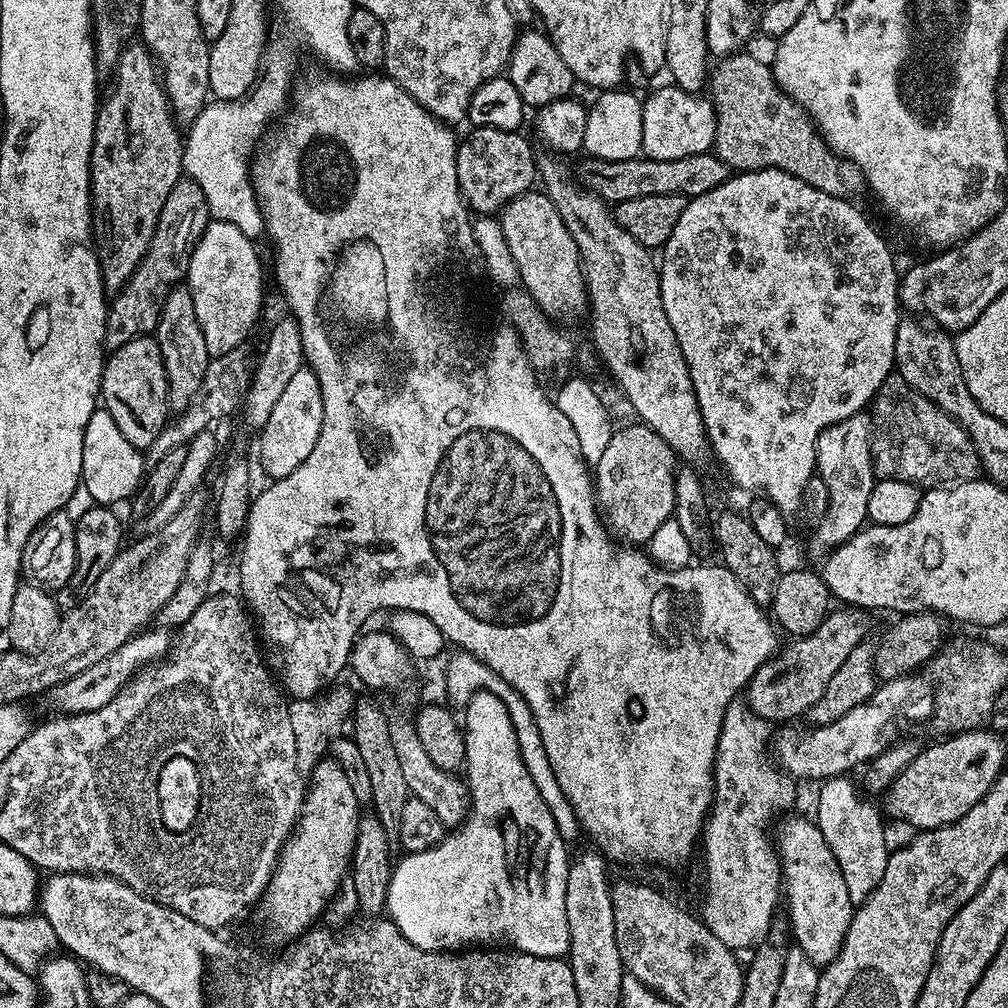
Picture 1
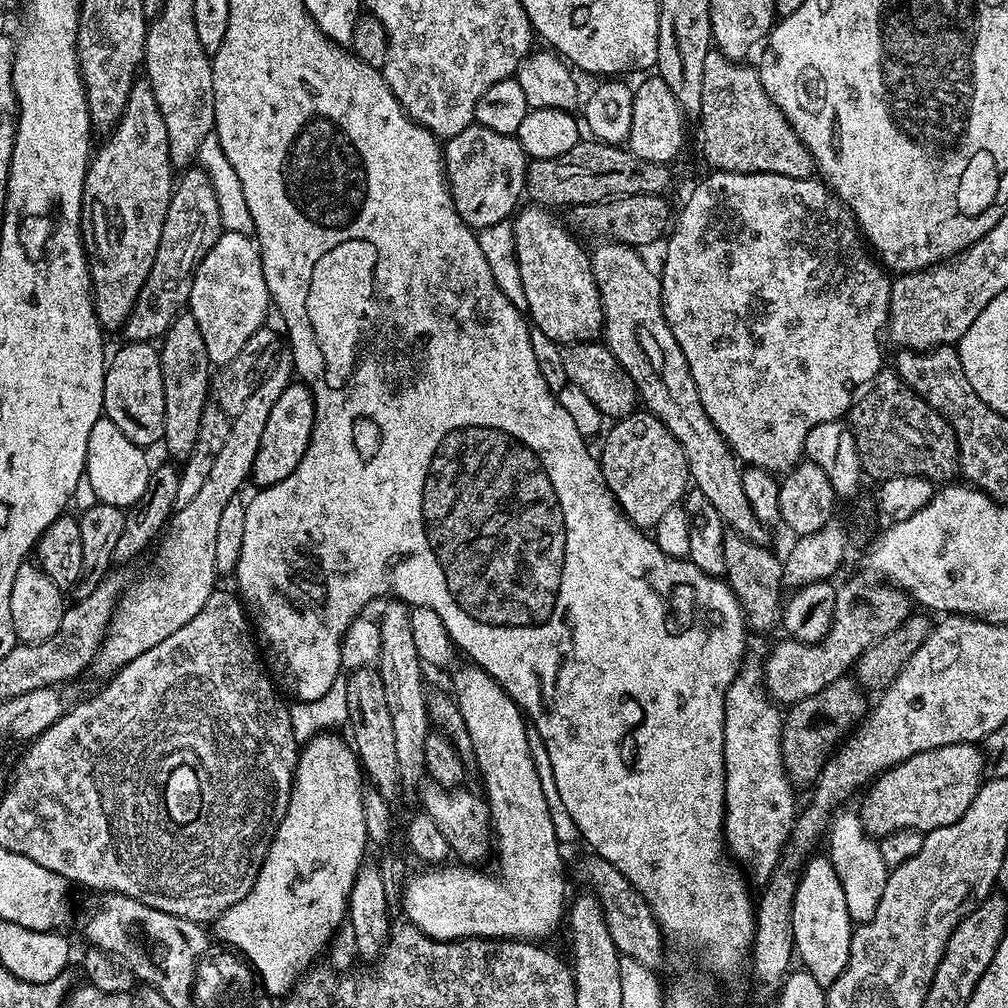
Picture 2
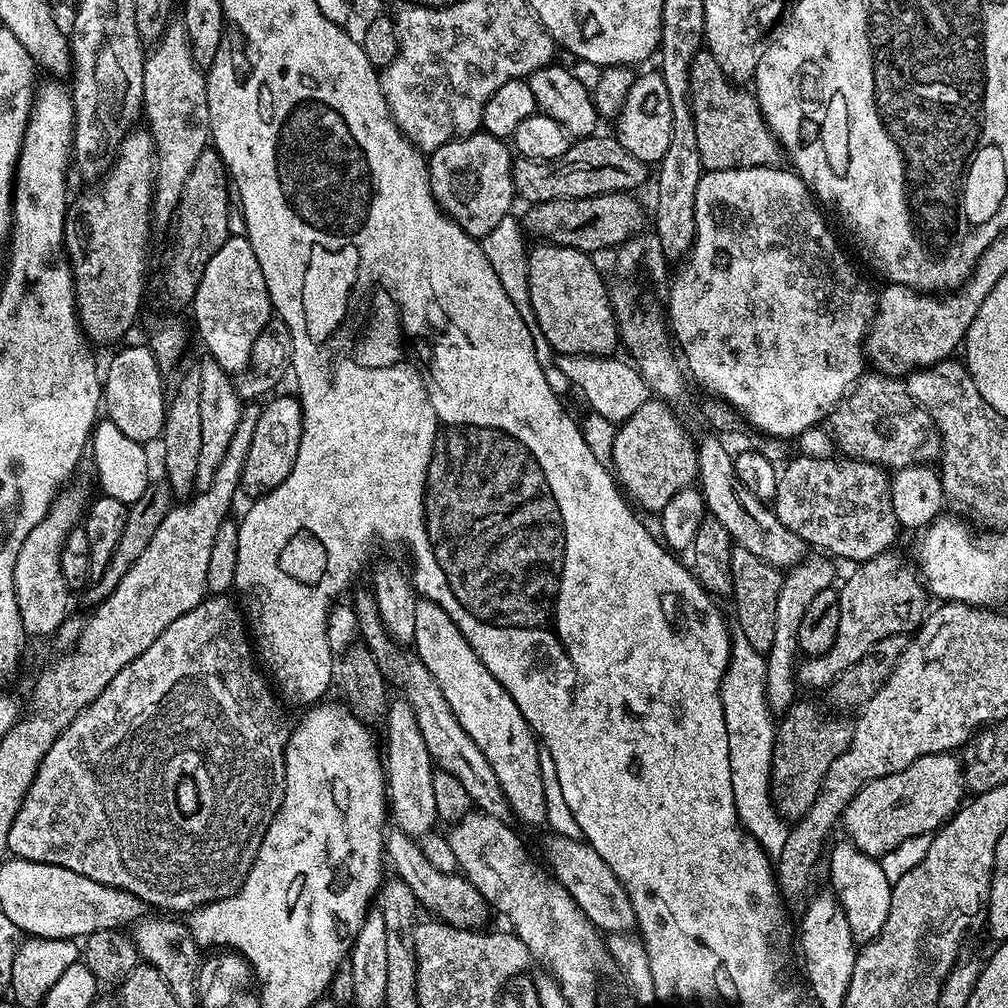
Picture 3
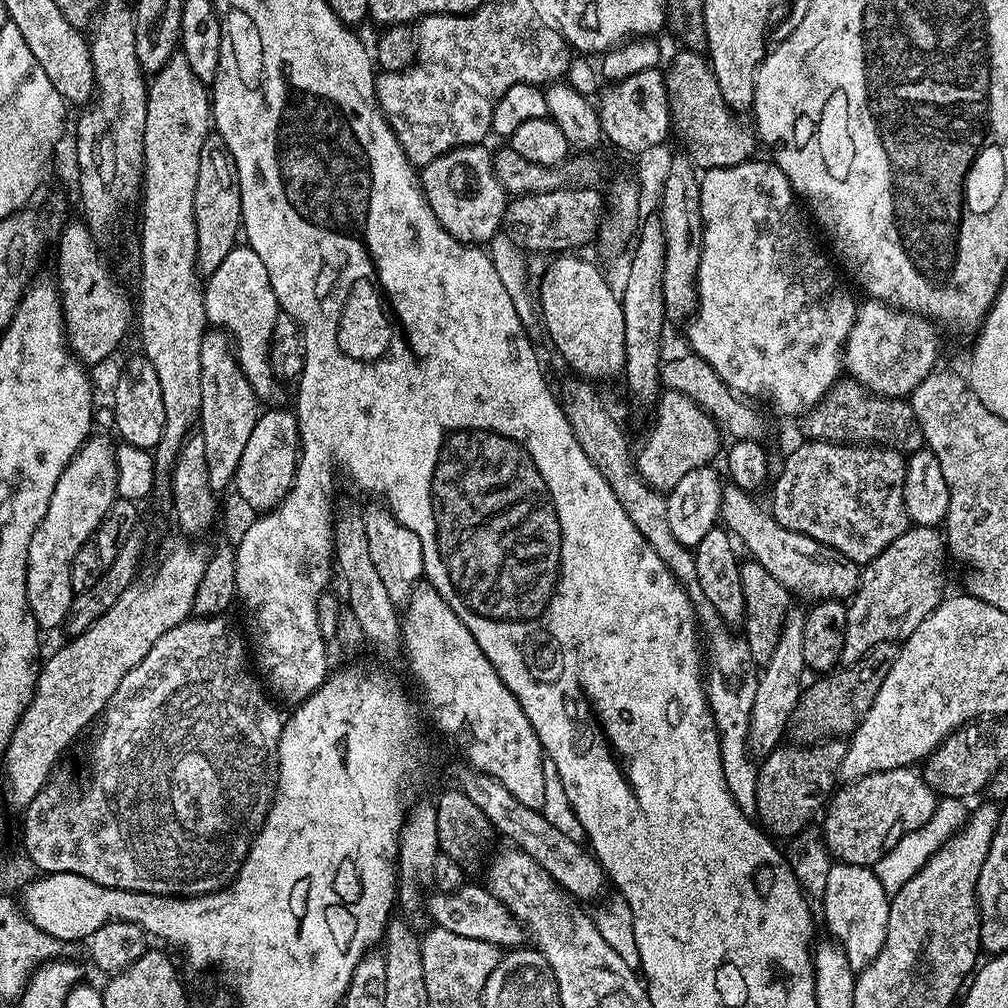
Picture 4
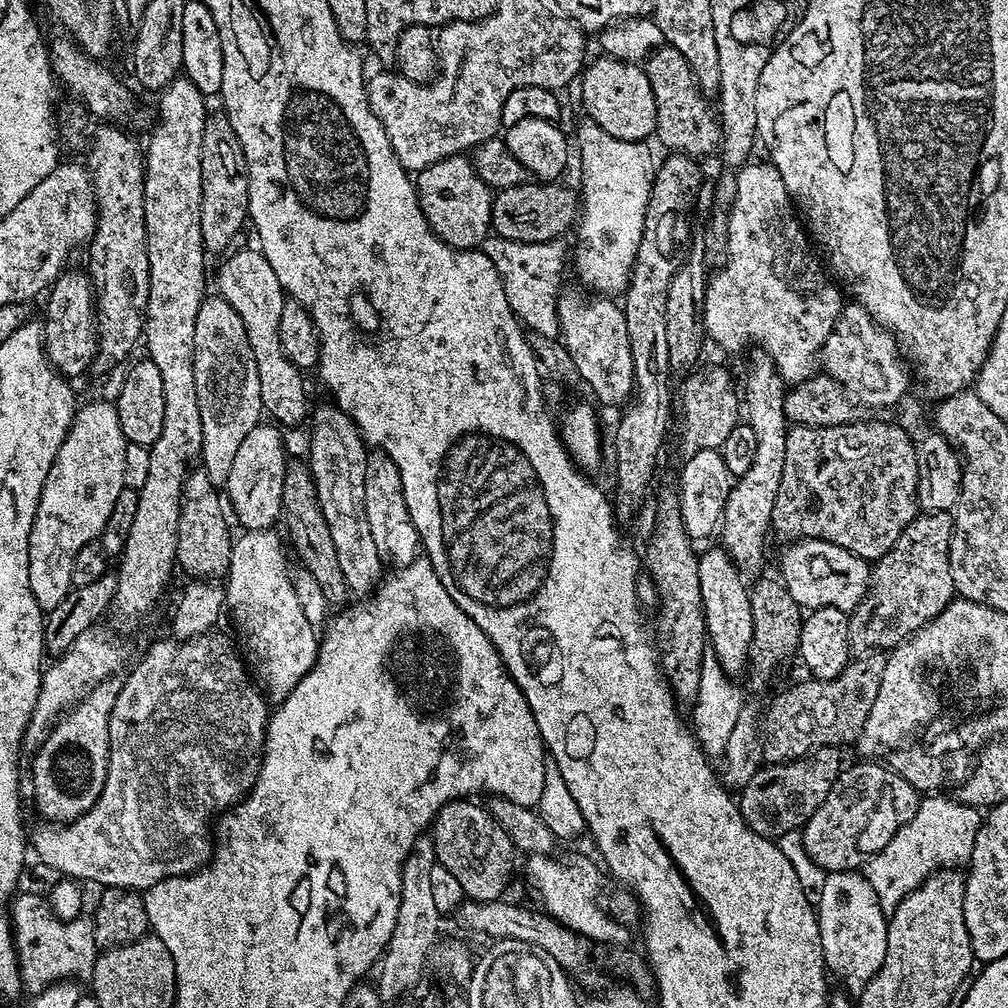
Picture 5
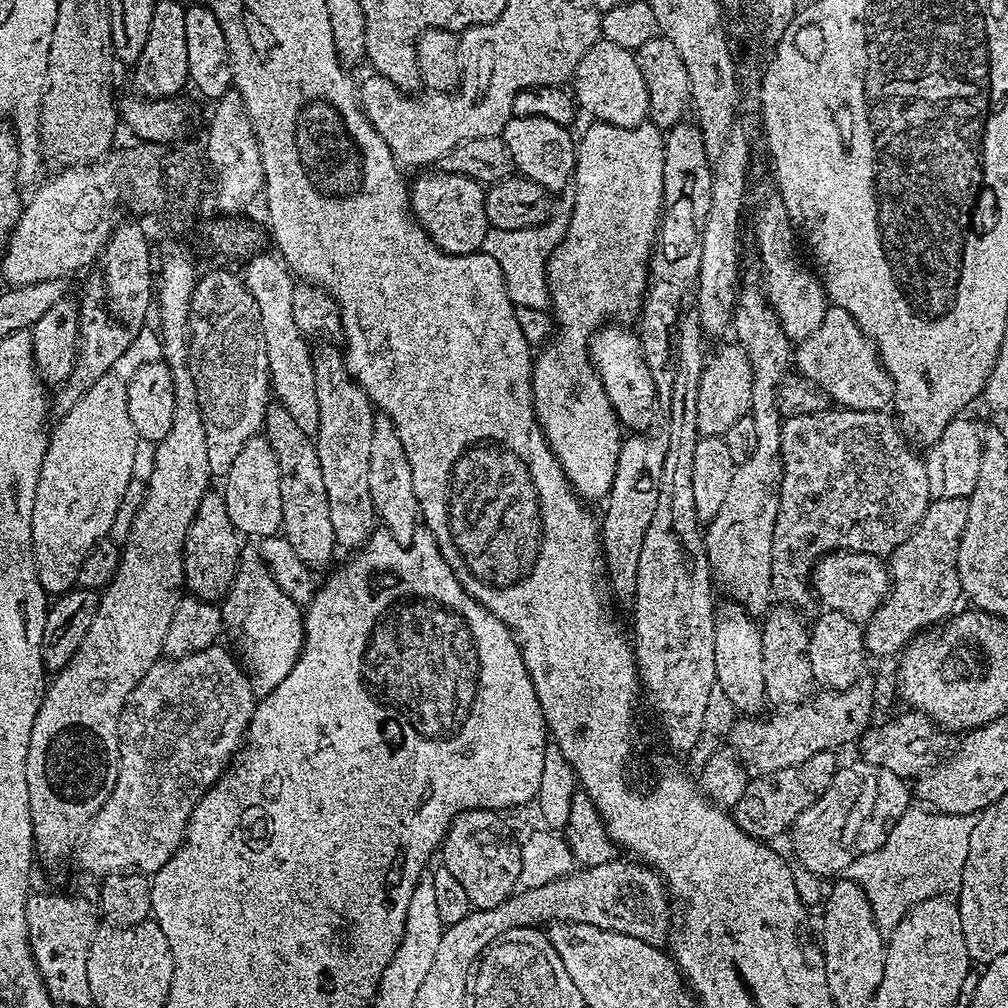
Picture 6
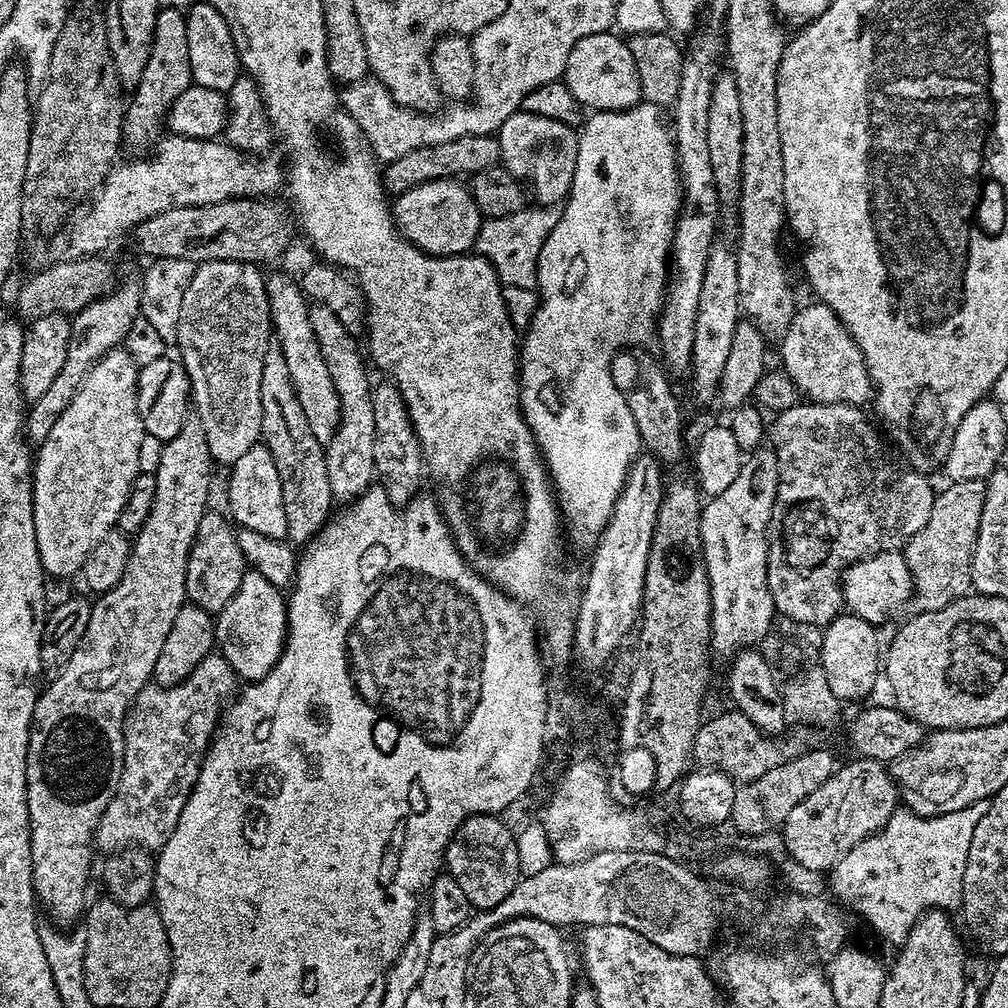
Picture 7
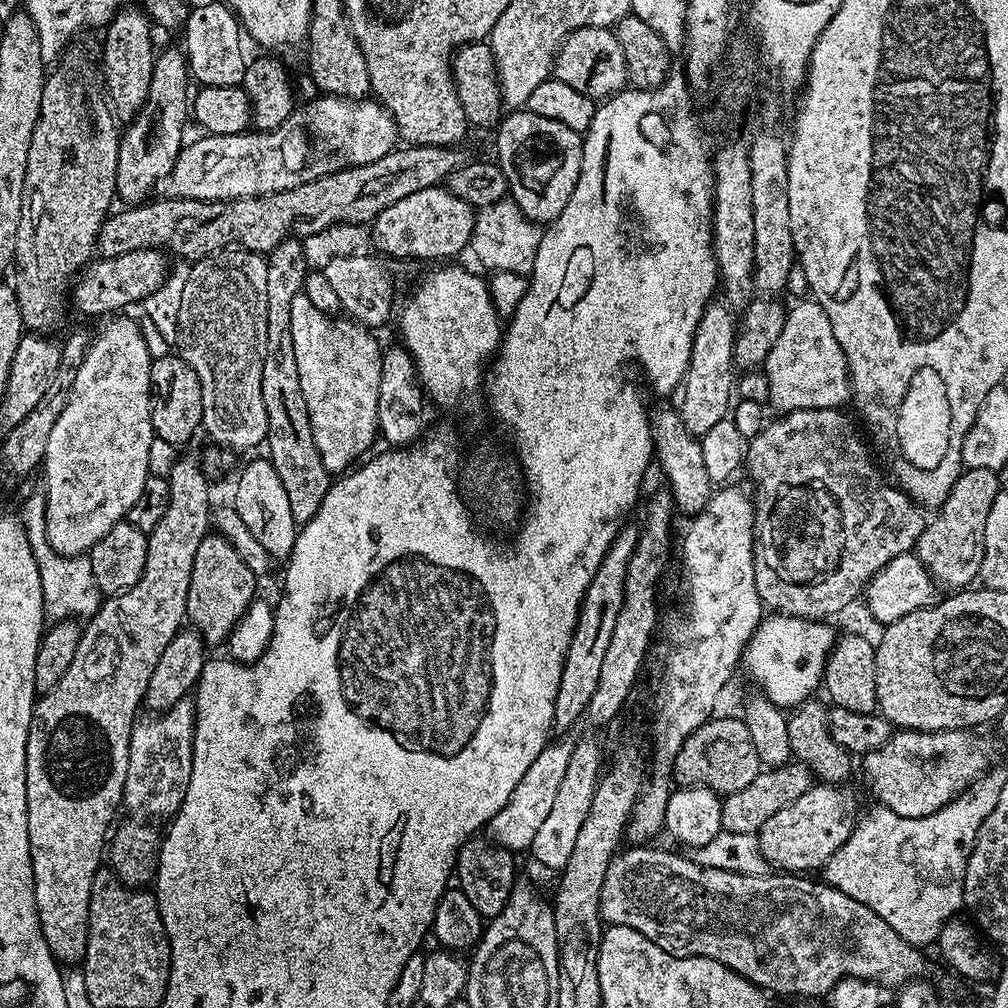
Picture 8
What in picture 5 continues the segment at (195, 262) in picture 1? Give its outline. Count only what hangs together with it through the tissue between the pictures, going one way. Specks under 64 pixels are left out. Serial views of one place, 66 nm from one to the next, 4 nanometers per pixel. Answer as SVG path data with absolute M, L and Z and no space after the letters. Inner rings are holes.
M244 248L241 252L233 251L227 257L229 260L221 266L220 273L216 276L216 284L220 287L217 289L219 295L226 302L230 302L230 306L234 306L246 326L250 350L254 350L254 362L258 362L258 380L262 386L264 412L272 415L273 417L269 417L277 425L285 429L296 428L304 419L309 419L310 408L308 412L308 392L304 389L303 378L300 377L303 376L301 369L294 362L290 362L280 341L280 319L286 293L274 274L274 266L266 262L263 251L253 248Z

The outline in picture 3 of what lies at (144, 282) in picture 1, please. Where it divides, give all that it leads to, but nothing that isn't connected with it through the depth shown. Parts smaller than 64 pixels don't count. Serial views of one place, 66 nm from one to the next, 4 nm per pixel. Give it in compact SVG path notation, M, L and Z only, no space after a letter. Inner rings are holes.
M209 146L198 154L198 162L190 172L184 193L180 199L179 209L174 217L176 228L176 245L172 252L172 269L168 272L168 292L178 307L184 309L191 305L196 297L198 282L206 270L208 260L218 254L218 250L229 238L230 209L228 209L228 192L230 196L230 177L222 158L215 147Z

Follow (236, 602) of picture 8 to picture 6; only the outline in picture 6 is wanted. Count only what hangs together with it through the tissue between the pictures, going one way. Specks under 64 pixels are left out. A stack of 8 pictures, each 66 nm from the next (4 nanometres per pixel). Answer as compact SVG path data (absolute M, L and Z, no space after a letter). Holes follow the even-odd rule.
M209 490L198 506L198 514L186 534L184 543L184 582L187 591L200 600L223 601L232 589L242 551L241 533L226 514L226 502L219 491Z

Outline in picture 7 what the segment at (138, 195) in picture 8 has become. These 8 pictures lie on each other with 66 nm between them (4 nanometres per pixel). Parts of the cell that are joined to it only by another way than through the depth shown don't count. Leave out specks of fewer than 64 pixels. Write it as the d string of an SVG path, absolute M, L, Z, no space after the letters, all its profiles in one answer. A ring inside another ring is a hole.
M161 7L154 26L154 42L150 46L150 58L142 78L134 90L136 96L127 105L124 113L122 136L128 140L155 141L165 127L168 109L183 91L192 86L194 81L190 70L190 42L186 42L187 15L176 8Z

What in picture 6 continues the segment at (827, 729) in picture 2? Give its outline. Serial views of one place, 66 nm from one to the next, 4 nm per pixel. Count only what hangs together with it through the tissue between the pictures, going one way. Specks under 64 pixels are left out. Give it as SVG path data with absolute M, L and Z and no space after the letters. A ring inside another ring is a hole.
M819 752L814 758L806 758L806 762L798 762L798 766L786 766L786 770L774 770L774 774L762 774L749 779L746 794L738 798L734 809L736 825L756 840L768 842L776 834L789 831L792 823L813 804L834 782L838 761L837 753Z

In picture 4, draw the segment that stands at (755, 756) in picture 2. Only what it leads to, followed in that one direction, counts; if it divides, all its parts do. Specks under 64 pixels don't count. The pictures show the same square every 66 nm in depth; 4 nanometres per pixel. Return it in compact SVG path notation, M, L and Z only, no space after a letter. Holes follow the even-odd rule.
M692 592L692 608L696 611L696 619L703 635L706 637L706 691L708 705L720 735L720 752L724 756L724 763L729 769L736 771L726 775L726 786L747 816L755 817L756 795L758 794L758 778L754 764L744 757L749 751L748 731L750 730L750 710L754 710L754 694L758 690L760 673L754 657L750 654L750 646L743 635L736 636L733 629L714 610L710 598L702 592Z

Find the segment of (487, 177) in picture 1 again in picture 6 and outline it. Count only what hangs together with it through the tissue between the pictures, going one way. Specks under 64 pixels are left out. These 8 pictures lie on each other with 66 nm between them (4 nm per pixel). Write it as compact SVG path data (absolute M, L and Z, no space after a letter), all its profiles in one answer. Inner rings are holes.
M439 170L433 176L420 176L410 188L410 207L417 224L434 243L452 256L479 252L489 230L484 205L485 189L469 176Z

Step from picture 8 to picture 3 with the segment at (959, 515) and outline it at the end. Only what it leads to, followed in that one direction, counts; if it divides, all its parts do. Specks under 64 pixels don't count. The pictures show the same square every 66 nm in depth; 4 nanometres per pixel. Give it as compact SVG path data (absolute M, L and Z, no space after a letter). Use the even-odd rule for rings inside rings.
M889 550L880 556L875 556L873 560L857 563L853 567L856 569L849 574L848 581L844 585L842 585L843 583L839 585L840 613L838 614L838 634L834 637L834 646L830 646L830 650L826 650L826 654L809 656L799 661L796 679L803 687L805 684L808 688L827 689L828 685L834 683L847 668L854 666L854 662L858 662L858 658L862 658L867 652L872 651L875 644L882 642L882 638L912 634L920 627L930 608L929 593L918 575L917 569L913 565L911 568L910 565L903 564L894 553L895 551Z

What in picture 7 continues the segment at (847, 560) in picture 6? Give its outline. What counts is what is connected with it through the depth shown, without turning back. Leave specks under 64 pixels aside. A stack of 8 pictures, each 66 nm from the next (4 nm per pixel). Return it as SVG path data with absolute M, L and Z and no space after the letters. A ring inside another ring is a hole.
M903 551L879 552L865 560L855 560L842 573L843 607L866 622L883 626L895 612L900 612L912 598L912 575Z

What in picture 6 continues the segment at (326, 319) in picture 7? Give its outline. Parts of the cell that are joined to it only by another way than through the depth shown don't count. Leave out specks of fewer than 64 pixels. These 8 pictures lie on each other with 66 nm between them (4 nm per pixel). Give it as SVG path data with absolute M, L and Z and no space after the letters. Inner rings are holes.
M324 344L315 349L312 365L320 407L320 424L316 427L314 441L330 504L331 525L334 526L337 545L341 549L356 550L367 544L368 537L374 531L370 498L370 438L374 406L364 393L364 387L357 384L348 372L338 344Z

